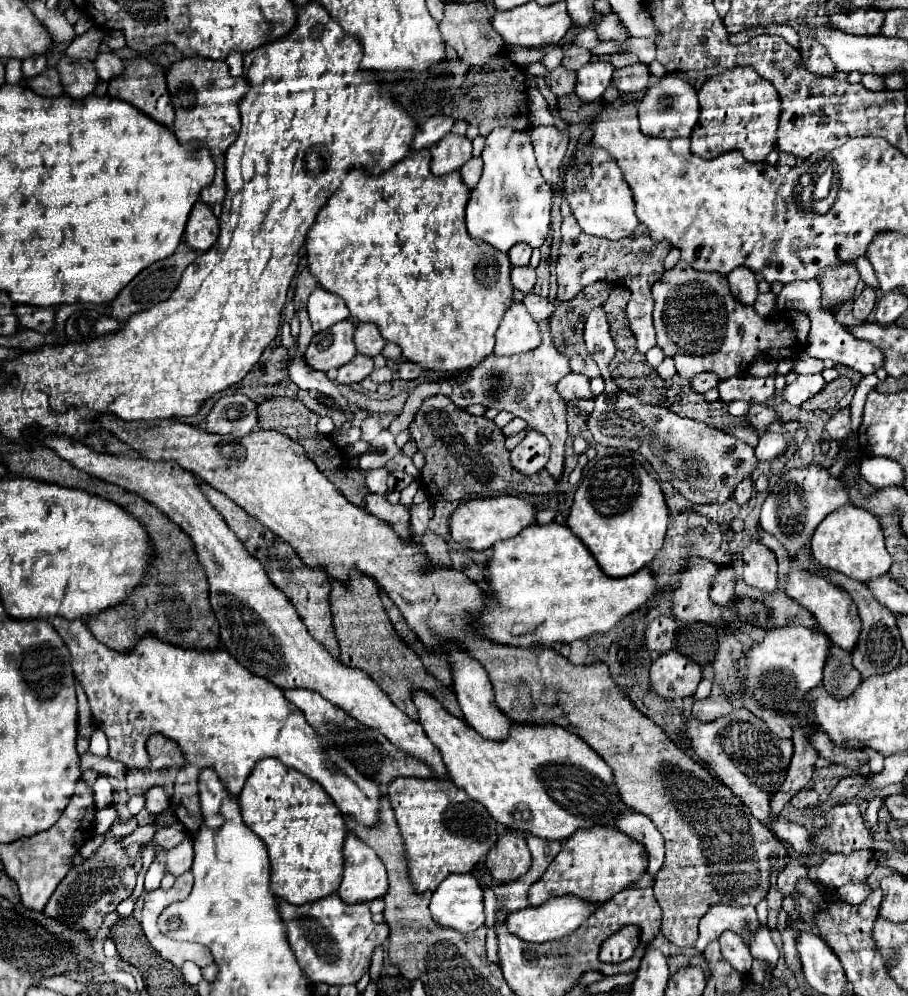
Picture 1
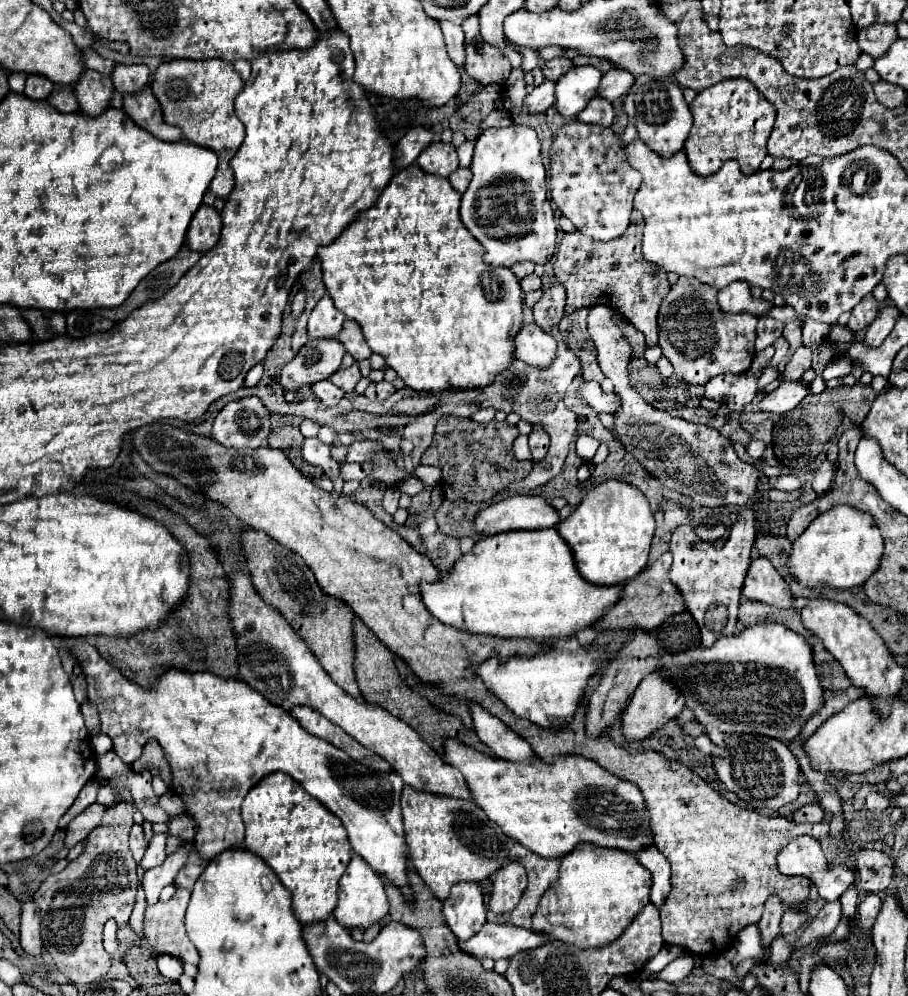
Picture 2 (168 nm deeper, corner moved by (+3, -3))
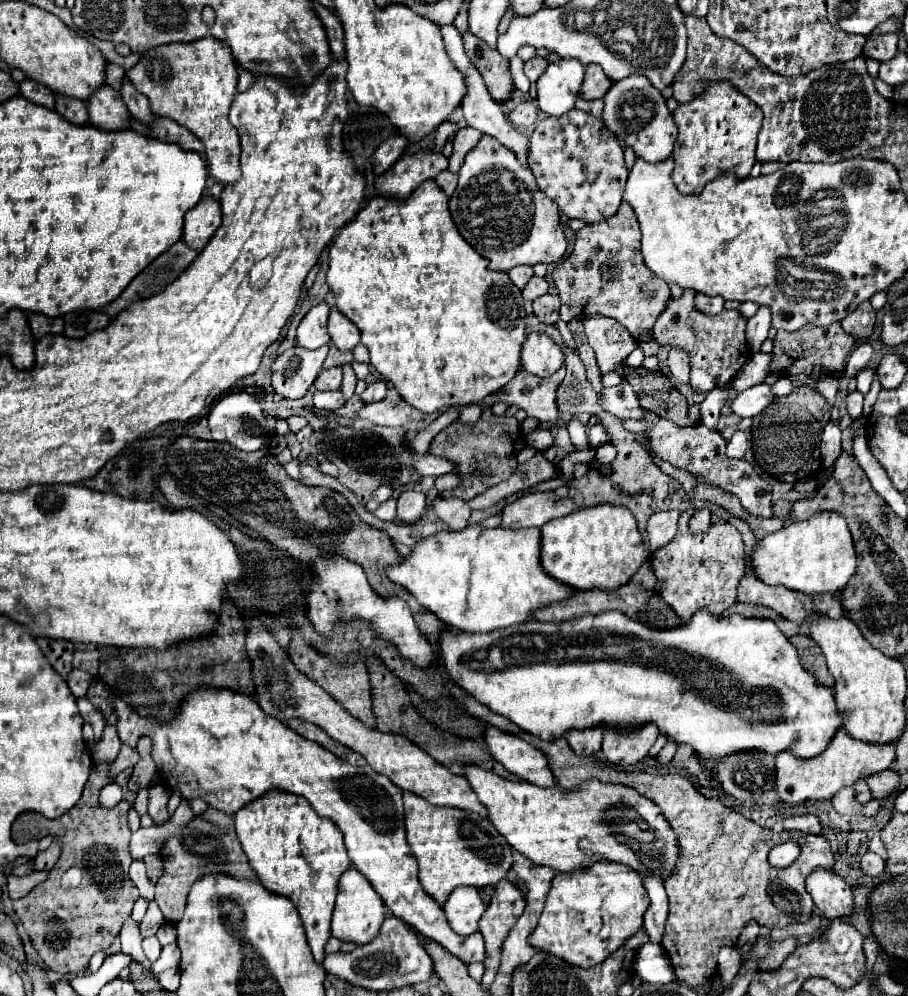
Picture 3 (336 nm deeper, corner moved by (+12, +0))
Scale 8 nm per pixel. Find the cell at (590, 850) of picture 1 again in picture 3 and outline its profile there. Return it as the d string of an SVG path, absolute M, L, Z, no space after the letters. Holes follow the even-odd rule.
M594 864L586 872L556 874L538 928L530 936L536 950L544 950L580 968L592 968L622 948L642 928L648 892L632 868L622 864Z

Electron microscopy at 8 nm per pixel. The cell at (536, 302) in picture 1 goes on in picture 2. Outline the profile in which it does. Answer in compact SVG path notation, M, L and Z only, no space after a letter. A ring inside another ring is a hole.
M551 285L549 289L543 291L543 297L535 303L533 319L541 329L549 331L551 327L559 325L559 321L563 319L565 315L563 307L565 307L565 287Z

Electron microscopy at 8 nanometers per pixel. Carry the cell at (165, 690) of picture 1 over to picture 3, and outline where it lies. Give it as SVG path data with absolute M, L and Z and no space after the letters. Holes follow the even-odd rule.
M198 688L190 700L182 706L180 714L164 724L158 726L148 718L138 716L134 708L124 704L116 698L116 714L118 714L118 732L120 740L128 746L136 746L140 736L150 736L152 740L152 760L156 762L156 768L160 772L160 780L170 790L180 790L186 800L202 798L208 800L212 808L218 808L226 814L238 812L244 804L260 798L262 794L278 788L290 794L304 796L310 806L316 810L318 816L330 818L340 832L344 834L344 844L348 848L348 856L358 872L366 876L366 880L372 884L372 888L382 896L386 908L406 924L414 926L418 934L422 934L428 940L438 942L444 946L450 954L454 954L464 964L470 962L484 962L486 948L484 938L480 932L474 936L458 936L442 910L442 906L422 888L418 880L418 864L416 858L406 842L406 830L404 830L404 804L402 804L402 790L394 786L386 776L374 772L370 766L350 766L348 762L336 758L332 752L318 748L318 744L298 736L296 732L290 732L282 722L274 720L272 716L266 716L256 700L250 696L238 696L238 692L228 690L206 690Z

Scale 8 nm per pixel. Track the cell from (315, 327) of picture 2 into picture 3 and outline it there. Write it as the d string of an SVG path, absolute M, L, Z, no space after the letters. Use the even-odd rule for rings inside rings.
M322 302L322 304L314 306L304 316L304 320L298 326L298 336L296 336L298 346L308 348L308 350L314 350L314 348L320 348L320 346L324 346L324 344L330 342L330 334L326 330L328 312L330 312L328 304Z

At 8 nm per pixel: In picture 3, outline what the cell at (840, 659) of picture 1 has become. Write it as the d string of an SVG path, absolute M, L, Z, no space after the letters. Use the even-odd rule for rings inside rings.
M806 634L792 636L790 642L792 642L792 646L798 650L798 656L800 656L802 666L804 666L810 674L814 674L814 678L816 678L820 684L832 688L832 686L834 686L834 678L832 678L832 674L830 674L828 668L826 668L826 660L824 660L822 650L818 648L818 644L816 644L810 636L806 636Z

